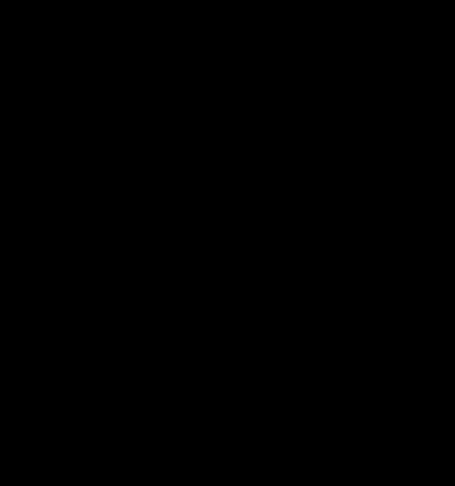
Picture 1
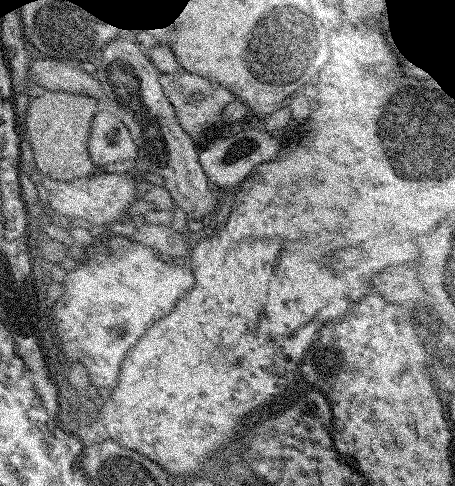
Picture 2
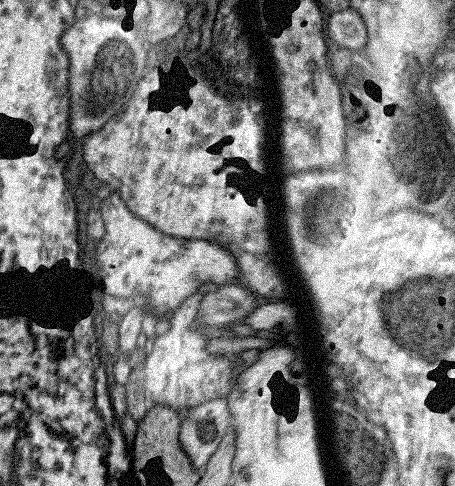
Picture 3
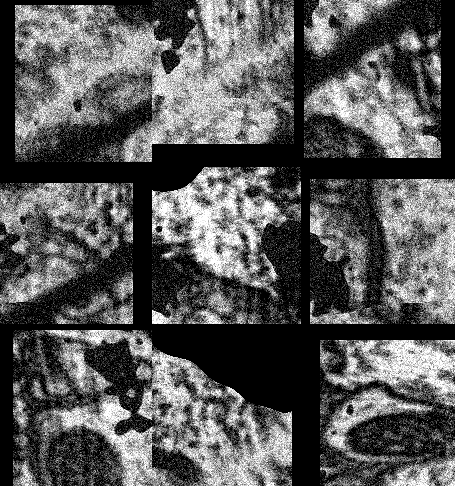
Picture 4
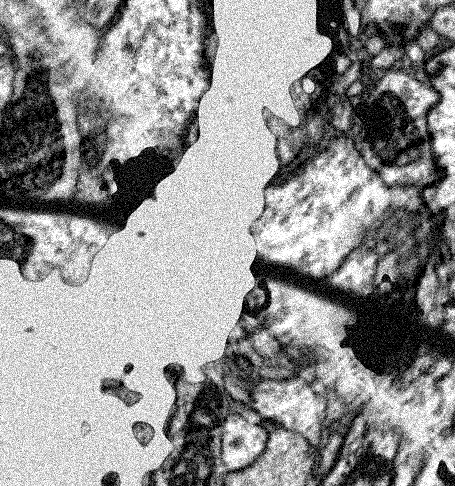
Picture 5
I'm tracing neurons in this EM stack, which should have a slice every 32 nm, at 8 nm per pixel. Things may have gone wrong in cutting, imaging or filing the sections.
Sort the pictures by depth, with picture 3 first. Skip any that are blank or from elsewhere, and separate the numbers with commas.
3, 4, 2, 5

